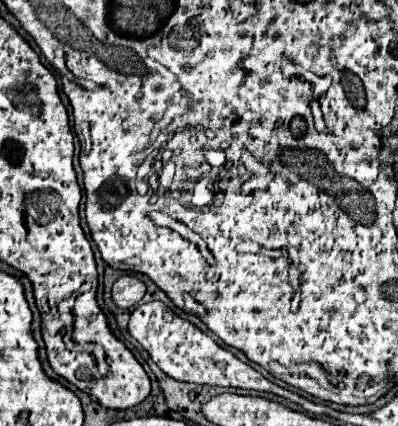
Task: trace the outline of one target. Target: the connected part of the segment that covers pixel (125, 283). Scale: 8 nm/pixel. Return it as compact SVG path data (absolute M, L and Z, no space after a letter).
M122 276L112 286L112 300L122 310L134 308L144 294L146 294L146 286L136 276Z

